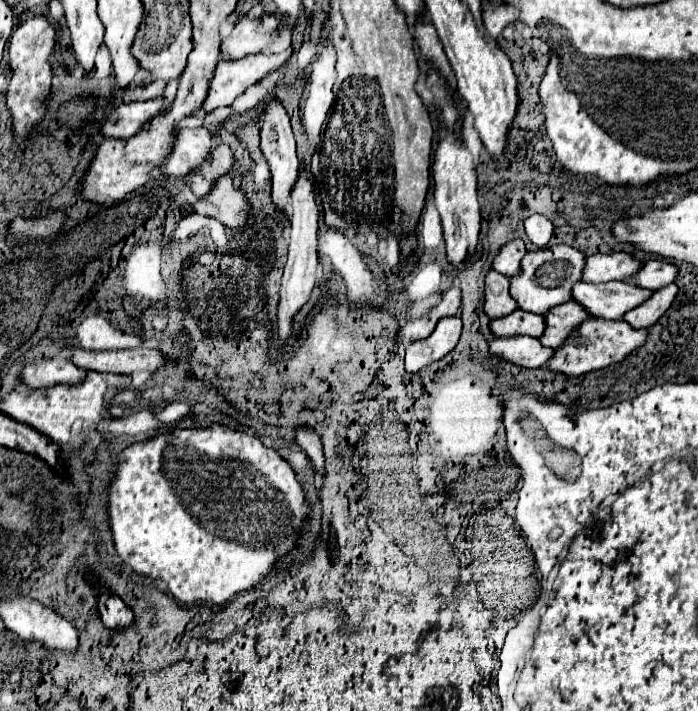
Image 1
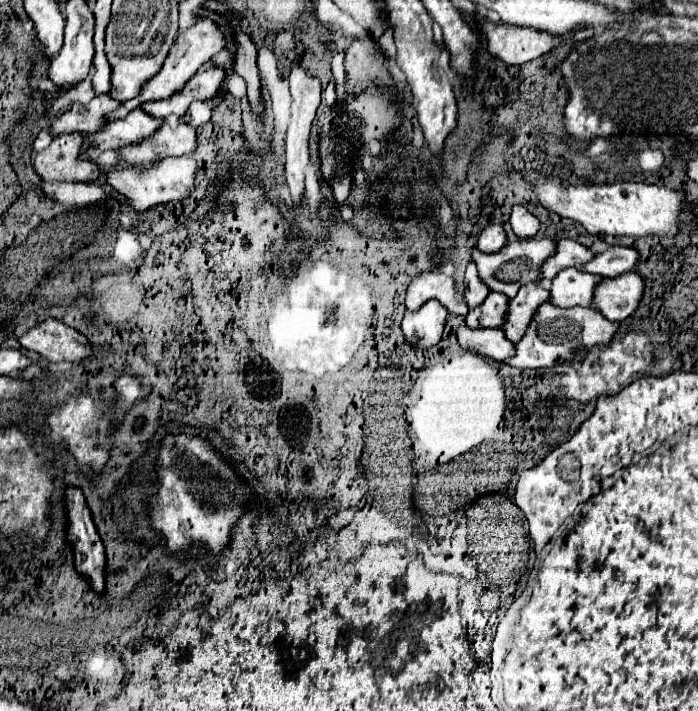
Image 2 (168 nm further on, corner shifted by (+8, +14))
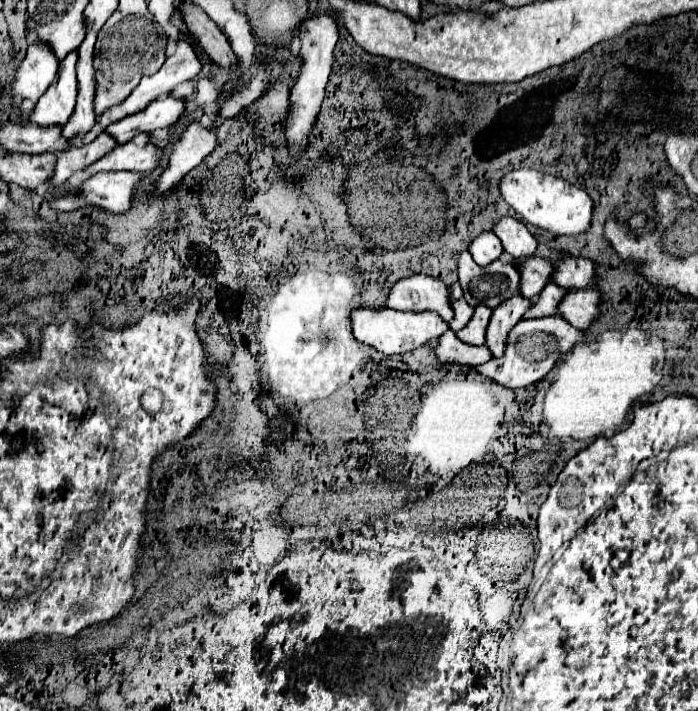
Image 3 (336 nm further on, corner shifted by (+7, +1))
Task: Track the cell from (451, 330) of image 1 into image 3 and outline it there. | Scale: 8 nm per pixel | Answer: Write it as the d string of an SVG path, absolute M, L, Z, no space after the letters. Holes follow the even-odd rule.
M356 308L350 314L352 320L352 332L354 338L366 346L376 348L382 354L402 354L408 350L414 350L418 346L428 344L430 340L440 338L446 330L448 324L438 318L434 312L398 312L398 310L388 310L388 308Z

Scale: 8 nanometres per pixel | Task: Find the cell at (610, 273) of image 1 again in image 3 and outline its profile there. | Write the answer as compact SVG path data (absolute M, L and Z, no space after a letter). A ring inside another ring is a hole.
M526 258L518 262L518 272L520 272L520 296L522 298L534 298L538 296L538 290L546 286L550 280L550 260L544 258Z

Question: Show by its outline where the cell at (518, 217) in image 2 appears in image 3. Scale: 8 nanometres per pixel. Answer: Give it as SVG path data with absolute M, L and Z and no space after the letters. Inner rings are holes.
M504 216L500 218L492 232L500 238L504 252L512 254L516 260L524 260L530 258L536 250L536 238L528 232L528 228L524 226L524 222Z

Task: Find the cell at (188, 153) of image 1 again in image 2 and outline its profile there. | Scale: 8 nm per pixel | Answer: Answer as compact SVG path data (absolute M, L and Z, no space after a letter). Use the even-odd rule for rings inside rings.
M135 109L125 119L105 125L105 129L101 129L101 133L89 135L85 141L83 157L95 159L101 151L107 151L107 149L119 151L123 147L141 143L143 139L151 137L161 125L163 125L161 119L147 115L143 109Z

